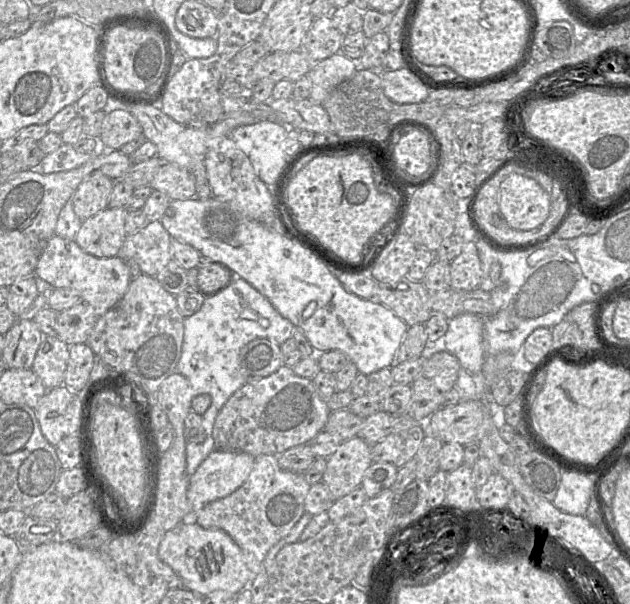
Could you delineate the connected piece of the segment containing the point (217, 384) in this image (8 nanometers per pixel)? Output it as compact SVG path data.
M236 277L231 286L215 296L207 297L202 307L195 314L184 318L184 338L177 372L188 380L195 391L195 396L208 394L212 399L210 407L202 414L202 427L206 432L204 442L202 444L186 443L186 466L188 473L193 474L202 461L216 449L212 437L216 417L228 399L246 383L240 368L239 354L241 349L257 338L266 338L282 344L292 338L294 329L295 325L290 320L285 318L257 289L240 277Z

